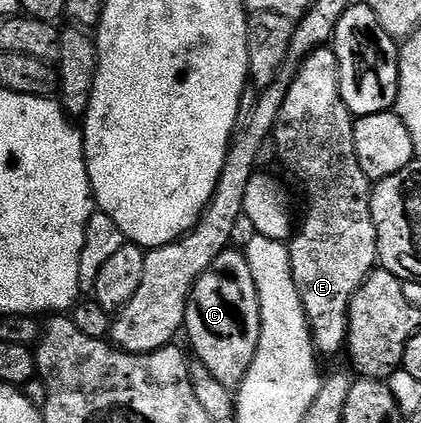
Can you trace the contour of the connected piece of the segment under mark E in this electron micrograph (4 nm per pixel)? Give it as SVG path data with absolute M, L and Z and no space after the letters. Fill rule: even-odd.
M323 47L310 53L297 66L298 74L293 74L290 87L286 92L284 99L284 107L280 107L280 115L278 122L274 128L272 136L279 147L278 161L290 173L295 173L302 180L302 185L306 188L306 218L301 218L300 224L297 226L296 232L291 236L288 244L290 246L290 258L292 259L292 279L296 283L296 291L300 291L300 303L304 303L304 311L308 315L308 323L310 324L310 334L314 340L314 347L319 354L326 353L342 353L346 343L346 332L348 331L348 315L350 314L350 304L356 295L358 288L368 279L368 275L373 273L379 264L378 259L378 240L376 239L376 223L372 223L372 211L370 210L370 190L372 182L368 179L368 175L364 175L364 171L360 171L360 159L356 159L356 143L352 139L352 131L354 130L354 122L356 120L353 113L348 111L348 107L344 103L344 99L340 95L340 71L336 63L336 55L333 48Z

